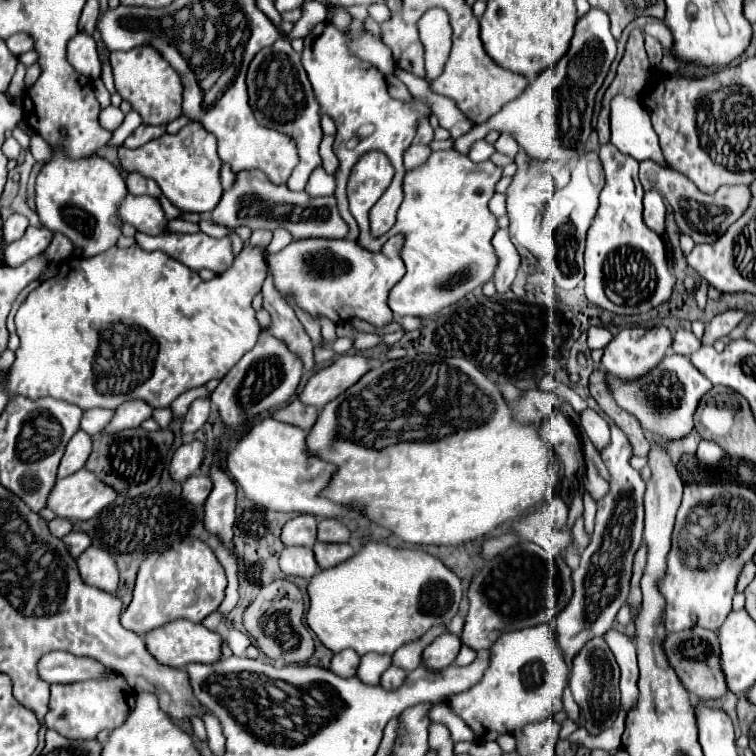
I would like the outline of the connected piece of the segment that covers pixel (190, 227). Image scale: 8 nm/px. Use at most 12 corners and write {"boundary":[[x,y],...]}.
{"boundary":[[169,220],[169,232],[197,232],[187,220]]}

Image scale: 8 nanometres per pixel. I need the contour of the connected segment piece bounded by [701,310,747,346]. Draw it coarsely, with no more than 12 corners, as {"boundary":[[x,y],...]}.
{"boundary":[[727,310],[705,324],[703,346],[729,334],[747,314]]}

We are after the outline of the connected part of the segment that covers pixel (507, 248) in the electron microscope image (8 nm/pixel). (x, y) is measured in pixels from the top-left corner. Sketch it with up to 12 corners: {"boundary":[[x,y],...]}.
{"boundary":[[497,230],[493,284],[507,292],[519,268],[509,230]]}

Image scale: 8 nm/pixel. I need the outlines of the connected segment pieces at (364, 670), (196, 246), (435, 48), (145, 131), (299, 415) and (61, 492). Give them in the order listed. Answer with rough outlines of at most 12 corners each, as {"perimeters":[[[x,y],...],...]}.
{"perimeters":[[[365,654],[357,676],[377,684],[391,664],[389,656]],[[135,234],[143,250],[163,250],[223,274],[235,260],[229,238]],[[431,8],[419,20],[429,60],[425,80],[443,72],[451,50],[447,12]],[[167,124],[139,126],[125,140],[127,148],[139,146],[161,138]],[[301,400],[273,412],[275,420],[311,430],[317,408]],[[87,468],[57,480],[47,508],[89,520],[119,494]]]}

